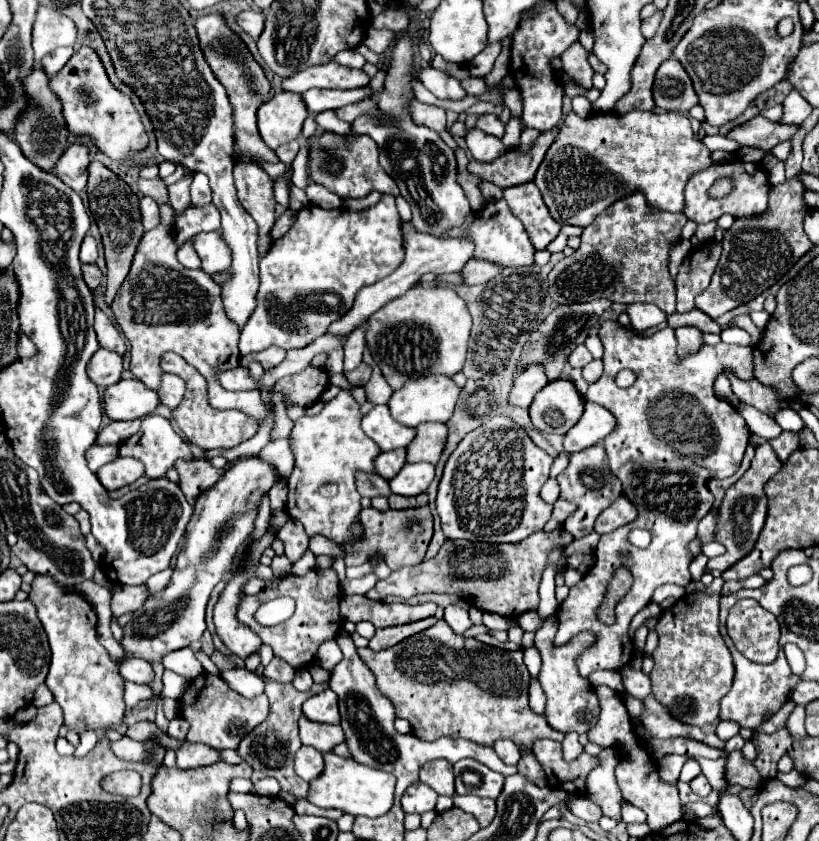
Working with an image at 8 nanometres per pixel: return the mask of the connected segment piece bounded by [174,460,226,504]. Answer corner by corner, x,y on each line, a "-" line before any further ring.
178,460
174,466
180,474
180,486
188,502
194,504
196,496
218,482
226,468
218,470
208,460

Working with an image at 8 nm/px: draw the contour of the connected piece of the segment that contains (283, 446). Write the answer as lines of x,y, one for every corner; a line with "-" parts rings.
288,438
270,442
268,446
262,448
262,452
258,454
258,458
264,460
264,462
268,462
270,466
274,466
274,468
280,472
280,476
282,476
284,480
292,474
292,468
294,468
294,456
292,456

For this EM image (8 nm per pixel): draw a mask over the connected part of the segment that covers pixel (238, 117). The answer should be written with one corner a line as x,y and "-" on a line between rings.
206,14
196,20
196,32
200,40
200,48
204,52
204,58
208,66
212,68
212,74
220,84
226,88
230,104
232,104
232,120
234,120
234,158
240,158
244,162
256,162
256,164
276,164
278,156
274,150
270,150
264,140
260,140
258,126
256,126
256,112
260,104
264,102
266,94
270,92
270,82
264,74
264,70
258,66
258,62
248,52
246,44
224,24
224,20
218,14

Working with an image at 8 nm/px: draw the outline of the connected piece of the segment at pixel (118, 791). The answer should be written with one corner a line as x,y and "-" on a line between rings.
114,772
102,780
106,792
116,796
138,796
140,792
140,774
138,772

